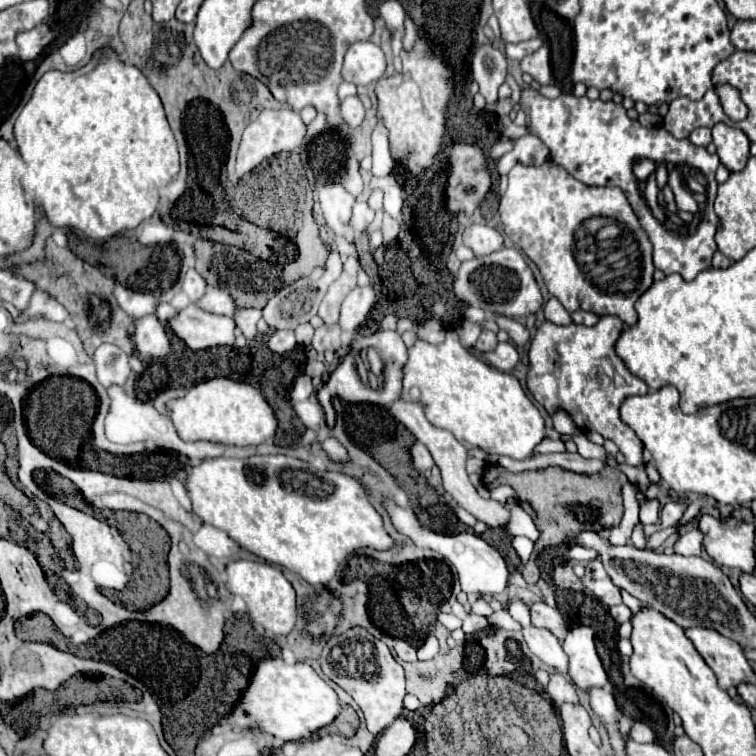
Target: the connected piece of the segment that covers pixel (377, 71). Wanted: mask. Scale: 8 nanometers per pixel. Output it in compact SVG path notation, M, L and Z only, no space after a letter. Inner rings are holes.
M356 42L348 48L344 58L342 76L356 86L378 82L386 72L386 56L374 42Z

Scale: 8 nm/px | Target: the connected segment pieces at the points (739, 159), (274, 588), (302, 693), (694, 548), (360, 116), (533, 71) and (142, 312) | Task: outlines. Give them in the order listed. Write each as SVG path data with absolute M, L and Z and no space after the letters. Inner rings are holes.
M724 122L712 128L712 136L714 136L714 146L716 146L716 154L720 156L720 162L730 172L740 172L746 166L746 160L750 156L748 136L740 128L732 128Z
M236 560L226 566L226 574L228 574L226 588L232 594L244 598L244 602L250 608L252 620L256 624L260 624L268 634L276 634L276 636L290 634L290 630L296 624L296 592L292 584L284 578L280 568L252 560Z
M268 658L258 664L234 712L226 716L224 722L242 728L260 726L264 732L282 742L300 742L312 738L312 734L322 726L332 724L340 710L342 706L336 692L314 672L310 664L286 664L282 658Z
M694 522L686 528L688 532L682 532L680 538L674 544L674 552L676 554L684 554L684 556L700 556L700 548L702 548L702 538L704 534L694 526Z
M358 96L346 98L346 100L342 102L340 110L342 110L344 122L346 122L348 126L352 126L352 128L360 126L362 120L364 120L364 116L366 116L366 108L364 108L364 104L362 104L362 100L360 100Z
M540 46L534 54L522 58L520 68L522 68L522 72L530 74L538 84L550 84L552 82L552 70L550 70L548 46Z
M116 286L114 296L118 300L118 306L126 314L130 314L132 318L142 318L142 316L154 314L156 312L156 306L158 306L158 300L152 294L134 292L134 290L124 288L124 286Z

